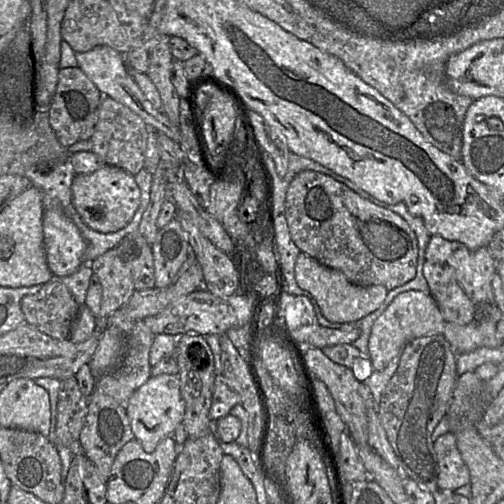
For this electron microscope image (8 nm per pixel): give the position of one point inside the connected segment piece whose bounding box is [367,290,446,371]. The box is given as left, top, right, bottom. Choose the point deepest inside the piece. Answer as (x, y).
(412, 314)

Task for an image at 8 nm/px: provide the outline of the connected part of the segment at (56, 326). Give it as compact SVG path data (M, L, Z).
M53 278L35 294L21 299L25 323L58 340L70 340L71 325L81 306L60 281Z

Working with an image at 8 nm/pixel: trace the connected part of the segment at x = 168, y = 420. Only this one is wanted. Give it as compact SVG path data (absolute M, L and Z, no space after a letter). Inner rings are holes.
M162 374L151 376L136 389L126 407L134 437L147 453L152 453L160 441L172 434L183 421L185 402L180 391L178 375Z

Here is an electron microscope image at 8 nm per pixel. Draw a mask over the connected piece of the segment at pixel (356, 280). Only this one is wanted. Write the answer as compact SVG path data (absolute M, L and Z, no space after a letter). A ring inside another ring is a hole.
M313 170L297 174L287 189L285 217L291 239L302 253L326 267L339 270L355 285L381 285L390 290L406 284L416 276L418 240L409 224L395 212L364 199L328 175Z

